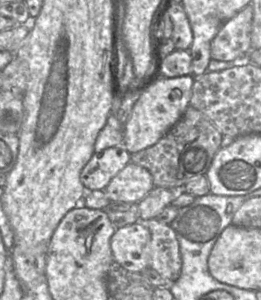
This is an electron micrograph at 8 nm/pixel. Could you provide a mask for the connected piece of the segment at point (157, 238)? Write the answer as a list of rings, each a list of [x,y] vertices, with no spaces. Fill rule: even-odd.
[[[157,218],[141,222],[151,233],[149,266],[170,282],[176,281],[181,273],[182,258],[174,230]]]

